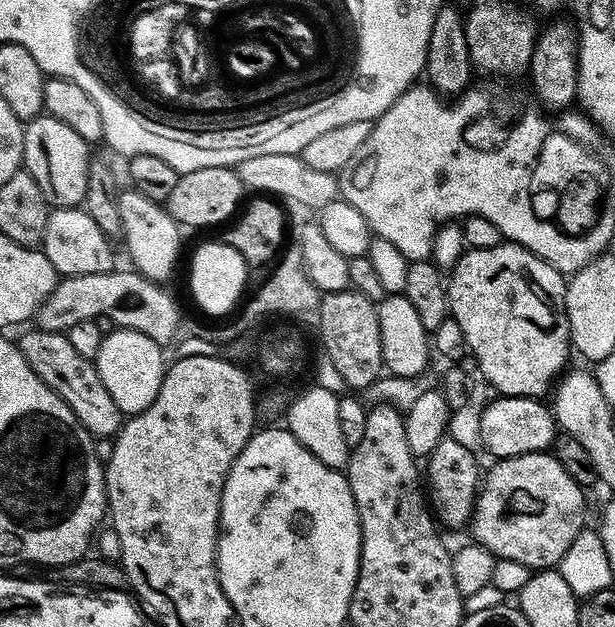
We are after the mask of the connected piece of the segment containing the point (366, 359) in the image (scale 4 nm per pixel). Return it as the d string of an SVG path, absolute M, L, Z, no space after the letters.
M349 287L320 295L317 309L319 338L327 351L324 352L326 359L337 368L344 385L351 390L367 390L385 372L381 354L381 322L377 318L376 301L371 301L363 292L355 291L354 287Z

